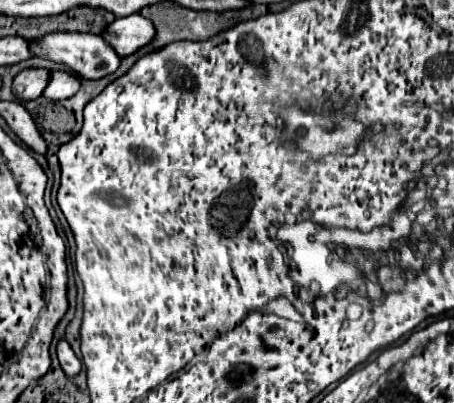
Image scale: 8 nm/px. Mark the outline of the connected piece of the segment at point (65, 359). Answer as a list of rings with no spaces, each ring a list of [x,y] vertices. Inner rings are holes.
[[[60,339],[60,341],[58,341],[58,345],[56,345],[56,355],[58,355],[58,361],[60,361],[60,365],[62,365],[62,369],[64,369],[64,373],[66,373],[68,377],[74,377],[74,375],[80,371],[80,361],[76,359],[76,355],[74,355],[74,351],[72,351],[72,347],[68,345],[66,339]]]

